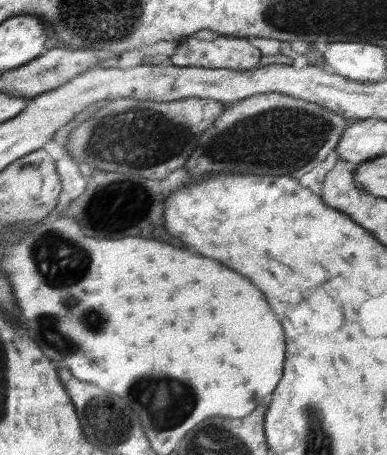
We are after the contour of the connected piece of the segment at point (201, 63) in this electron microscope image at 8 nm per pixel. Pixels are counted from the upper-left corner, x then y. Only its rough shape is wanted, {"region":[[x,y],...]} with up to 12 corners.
{"region":[[180,38],[176,66],[245,71],[262,56],[248,38]]}

